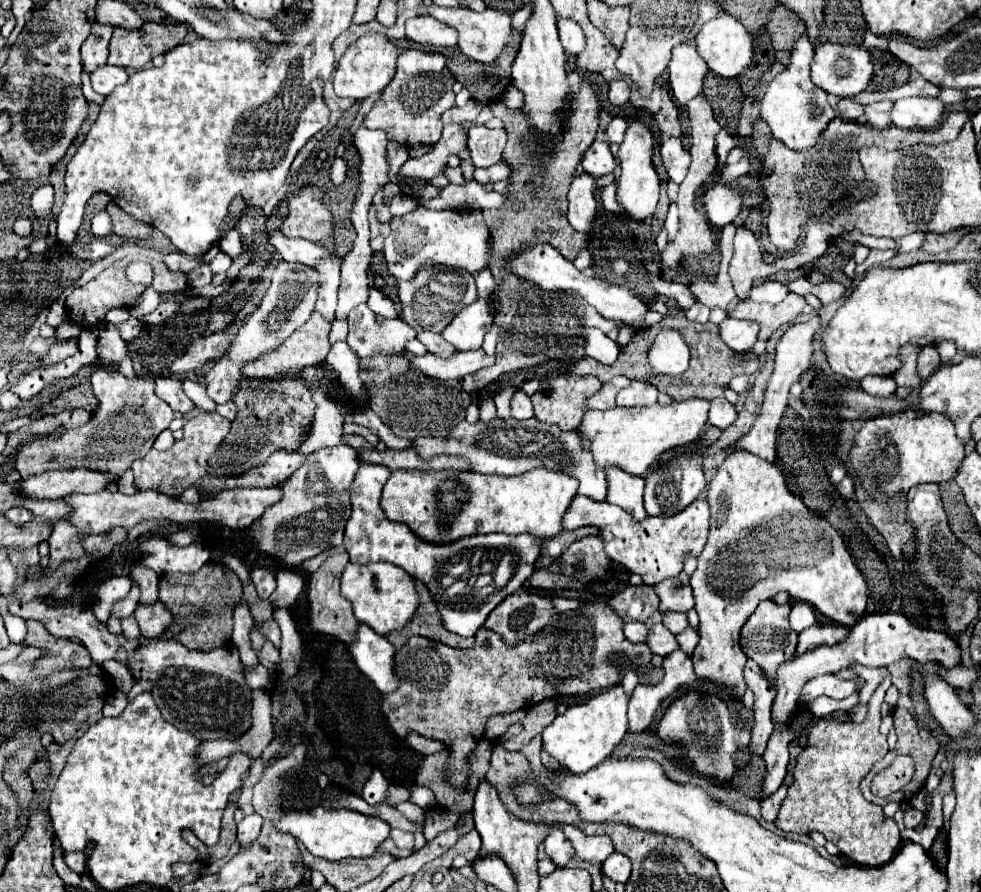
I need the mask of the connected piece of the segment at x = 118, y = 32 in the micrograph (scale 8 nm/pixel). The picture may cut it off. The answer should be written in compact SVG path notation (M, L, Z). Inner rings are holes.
M147 22L139 30L115 28L109 46L109 64L143 68L157 54L165 54L179 46L187 36L185 24Z

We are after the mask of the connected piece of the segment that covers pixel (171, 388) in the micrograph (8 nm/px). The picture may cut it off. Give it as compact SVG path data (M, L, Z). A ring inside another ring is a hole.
M159 376L155 380L157 388L155 388L155 394L165 400L175 412L181 412L181 414L187 414L195 408L195 404L185 396L183 388L181 388L181 380L177 378L167 378L167 376Z

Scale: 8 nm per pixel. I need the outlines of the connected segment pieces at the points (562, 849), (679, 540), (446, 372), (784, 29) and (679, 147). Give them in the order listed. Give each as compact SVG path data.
M551 826L547 838L543 840L543 846L545 846L545 852L547 856L557 864L557 866L565 866L571 856L573 856L573 848L571 848L571 842L565 838L565 832L561 826Z
M577 496L563 516L563 528L577 530L583 526L597 528L609 558L623 564L631 572L637 572L645 584L655 586L671 576L677 576L683 570L683 558L689 552L697 556L703 550L709 528L709 504L705 498L697 498L693 504L687 506L687 510L681 510L675 516L655 516L643 522L635 522L619 506Z
M483 348L475 352L455 352L449 358L439 358L435 354L425 354L425 356L409 356L411 366L431 378L439 380L453 380L453 378L463 378L467 374L473 374L475 370L487 368L495 362L495 356L487 356Z
M779 4L779 6L773 8L771 14L769 14L767 32L769 32L771 40L773 40L773 48L775 48L777 60L779 60L783 66L787 66L789 52L791 52L791 46L793 46L795 38L805 32L803 20L801 20L793 10L789 10L787 6Z
M667 138L661 146L661 158L667 168L669 180L681 184L687 176L689 164L691 164L691 154L683 146L683 140L681 138Z

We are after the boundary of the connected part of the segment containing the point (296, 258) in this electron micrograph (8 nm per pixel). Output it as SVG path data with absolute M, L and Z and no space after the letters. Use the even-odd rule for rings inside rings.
M279 230L269 236L269 244L273 244L275 250L279 254L283 254L283 258L287 262L301 262L307 266L315 266L323 274L323 280L331 278L331 288L339 288L341 260L333 260L331 252L327 252L327 250L319 248L317 244L307 242L307 240L285 238Z

